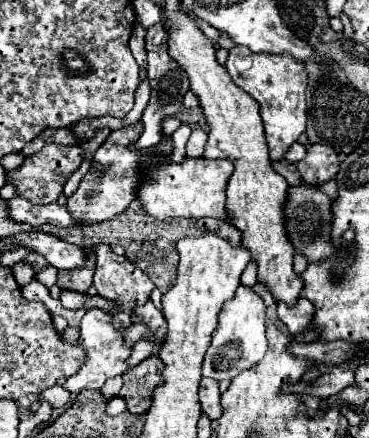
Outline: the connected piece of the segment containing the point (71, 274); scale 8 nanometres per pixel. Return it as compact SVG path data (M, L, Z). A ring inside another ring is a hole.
M84 247L84 251L88 251L88 259L86 259L84 267L80 267L76 271L58 271L56 285L60 289L74 289L74 291L84 293L92 285L92 275L94 275L94 267L96 267L96 251L94 251L94 247Z

